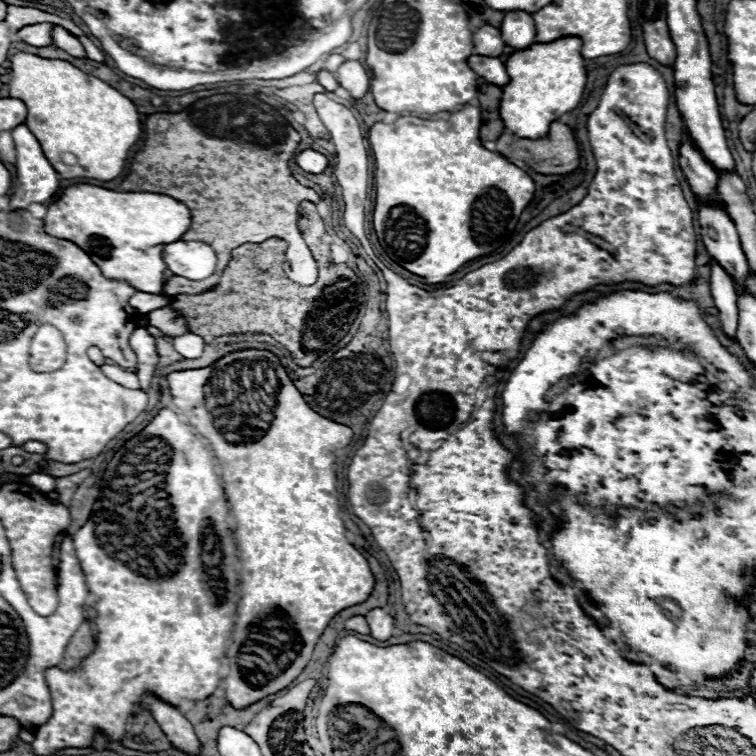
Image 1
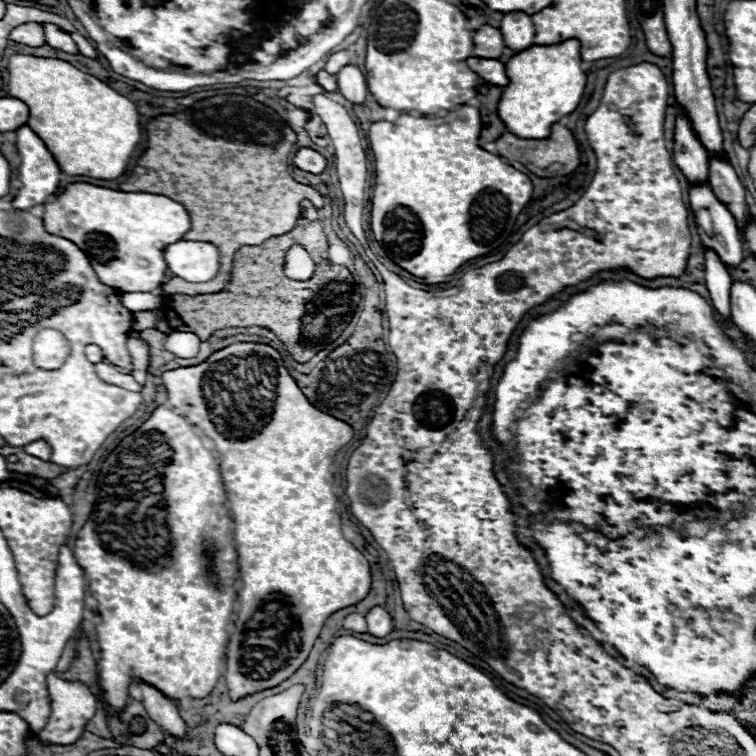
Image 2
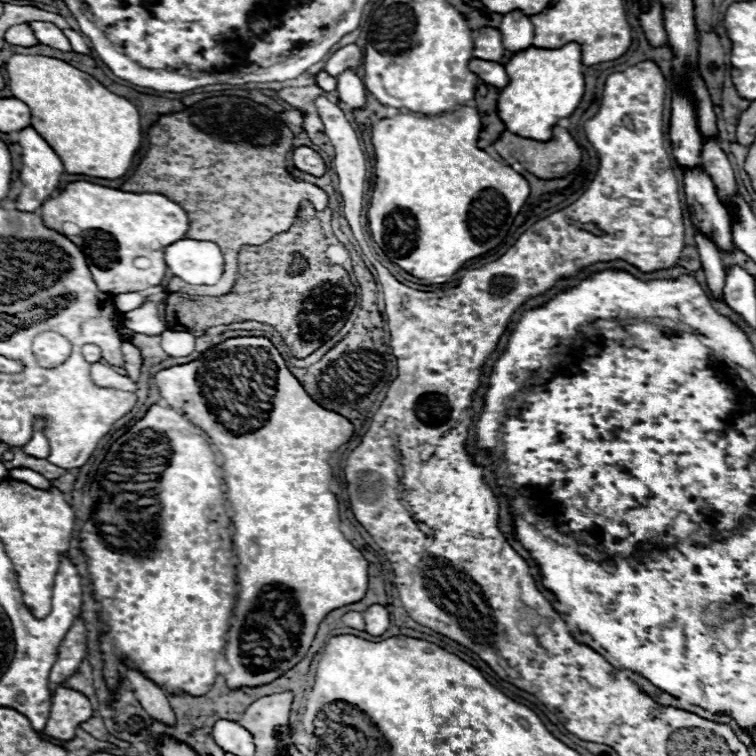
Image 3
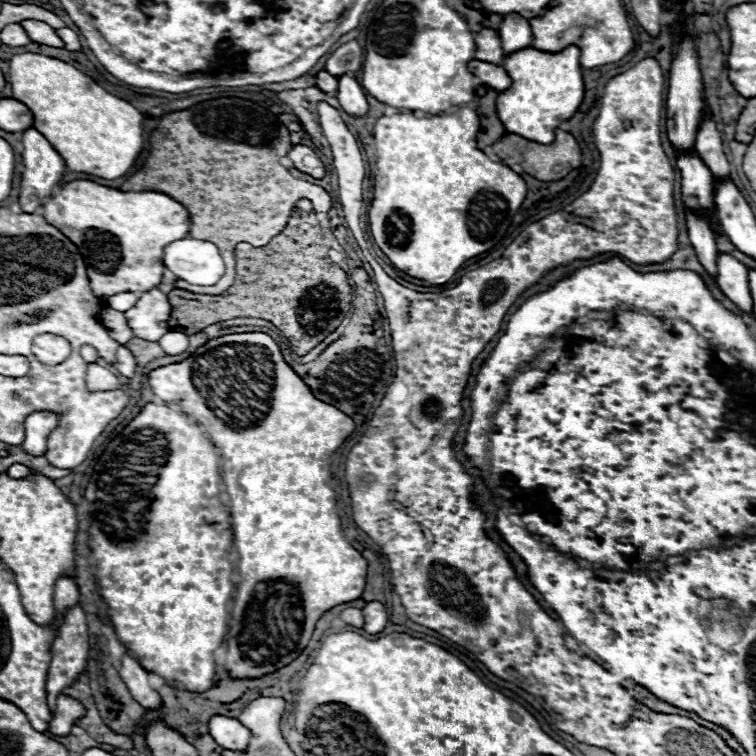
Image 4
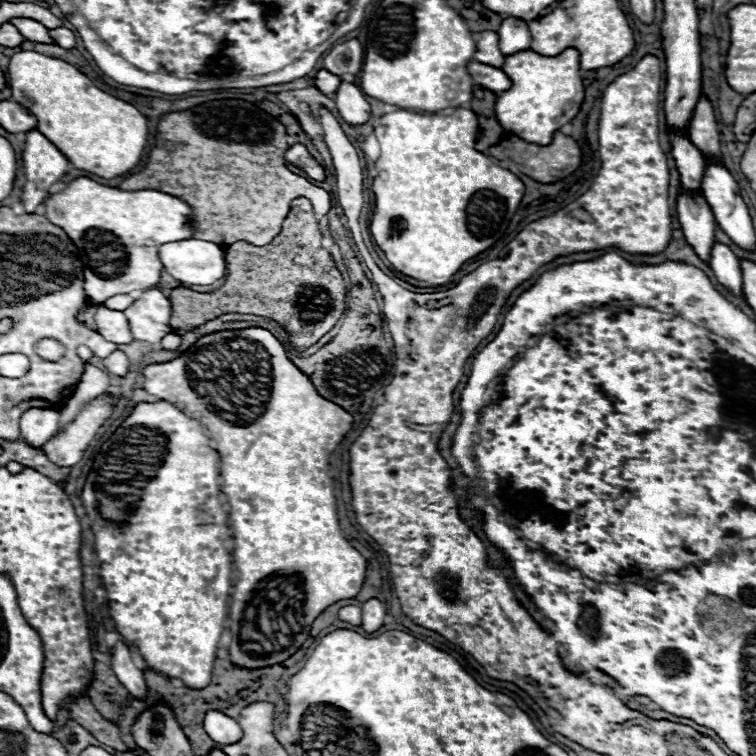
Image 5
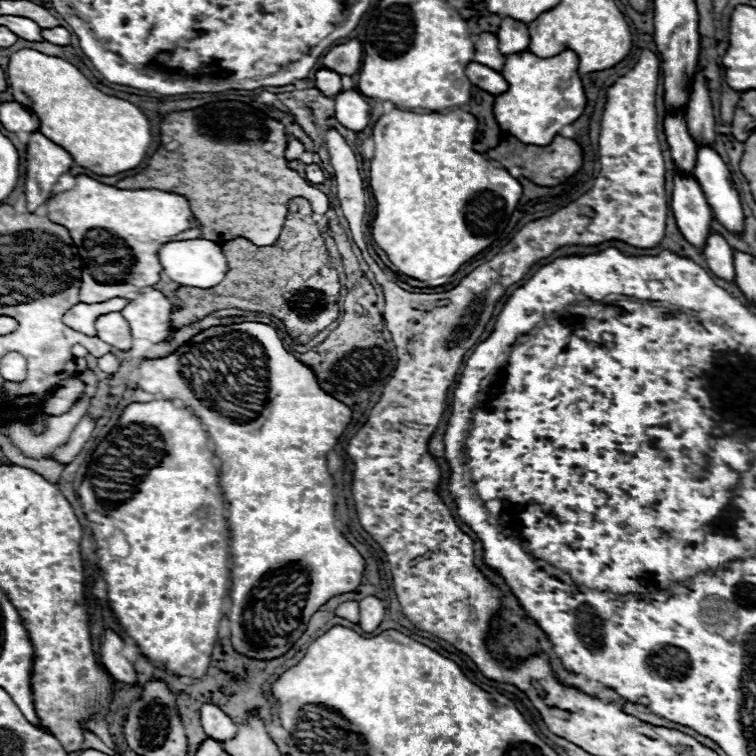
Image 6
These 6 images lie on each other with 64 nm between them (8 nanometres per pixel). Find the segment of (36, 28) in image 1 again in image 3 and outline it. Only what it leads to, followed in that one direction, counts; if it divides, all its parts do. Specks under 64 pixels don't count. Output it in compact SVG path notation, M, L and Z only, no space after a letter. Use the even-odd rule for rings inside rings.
M16 24L6 32L6 42L14 44L14 46L36 46L38 38L34 34L34 30L30 28L30 24Z

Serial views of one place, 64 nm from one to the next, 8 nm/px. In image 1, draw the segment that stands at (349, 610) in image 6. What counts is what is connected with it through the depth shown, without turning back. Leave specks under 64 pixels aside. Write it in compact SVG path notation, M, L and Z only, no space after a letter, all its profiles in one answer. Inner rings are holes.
M352 616L346 620L346 630L354 630L354 632L360 632L360 634L370 634L370 628L364 620L364 616Z

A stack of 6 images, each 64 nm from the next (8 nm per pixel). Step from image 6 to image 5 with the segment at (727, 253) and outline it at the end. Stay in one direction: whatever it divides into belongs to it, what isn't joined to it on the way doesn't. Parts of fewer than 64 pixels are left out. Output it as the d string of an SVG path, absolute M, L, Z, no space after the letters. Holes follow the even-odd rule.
M714 244L710 268L712 268L716 280L718 280L724 288L728 288L734 296L744 298L740 260L736 258L736 254L732 254L732 250L728 250L728 246L724 246L724 244Z

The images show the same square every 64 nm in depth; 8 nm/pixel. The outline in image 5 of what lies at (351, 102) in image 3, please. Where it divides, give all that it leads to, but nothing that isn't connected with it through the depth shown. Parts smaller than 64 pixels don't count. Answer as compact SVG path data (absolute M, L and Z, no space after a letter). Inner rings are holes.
M344 82L340 84L340 88L336 90L336 108L340 112L340 116L348 122L348 124L364 124L370 116L370 104L364 98L364 92L352 84L352 82Z

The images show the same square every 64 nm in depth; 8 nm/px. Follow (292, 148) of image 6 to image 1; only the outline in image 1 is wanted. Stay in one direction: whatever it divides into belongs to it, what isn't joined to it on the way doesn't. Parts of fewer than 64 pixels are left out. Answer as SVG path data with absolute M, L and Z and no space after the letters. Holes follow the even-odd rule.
M302 150L298 156L296 156L296 164L306 170L306 172L312 172L312 174L320 174L326 170L328 166L328 160L324 154L316 152L316 150Z

